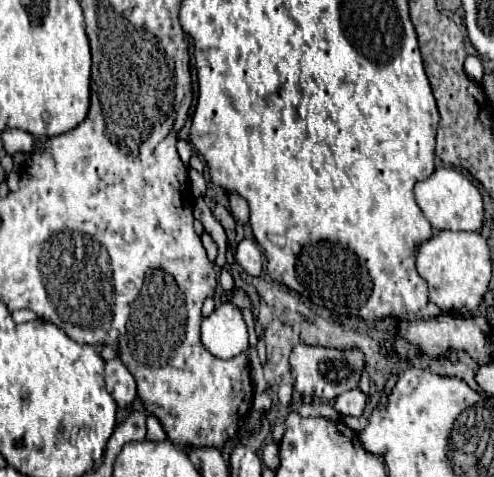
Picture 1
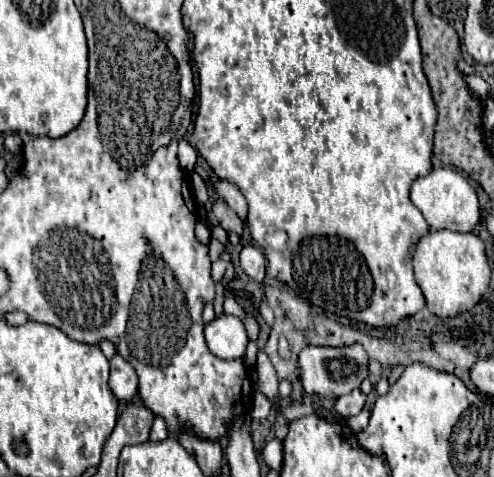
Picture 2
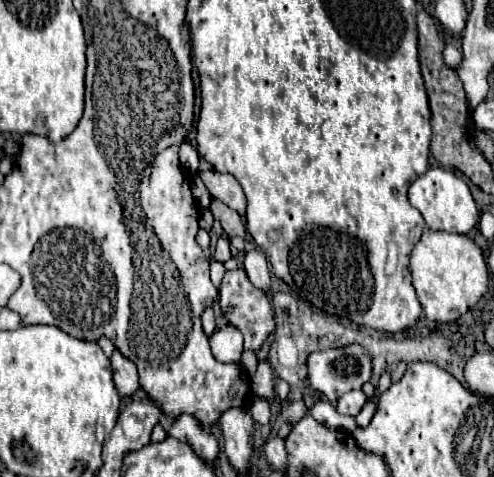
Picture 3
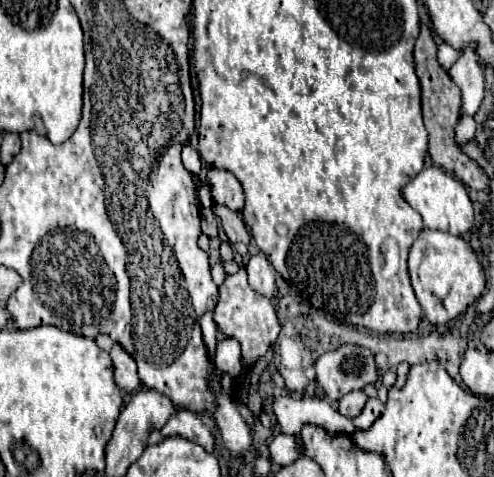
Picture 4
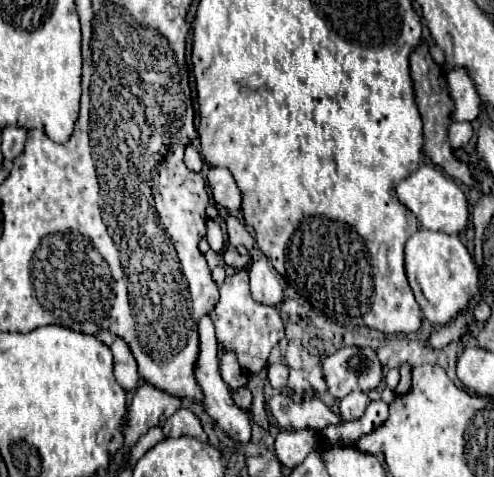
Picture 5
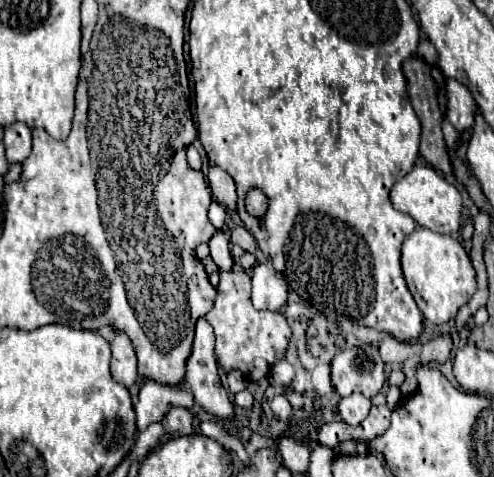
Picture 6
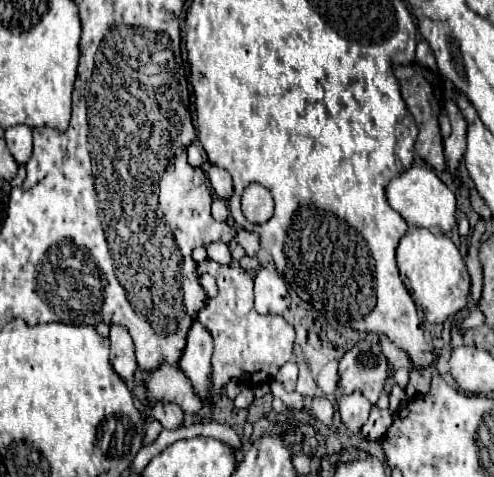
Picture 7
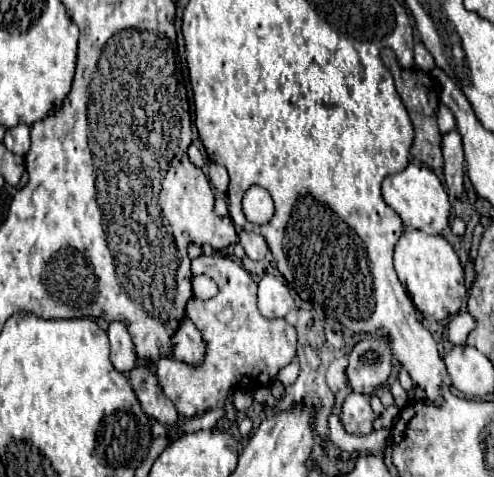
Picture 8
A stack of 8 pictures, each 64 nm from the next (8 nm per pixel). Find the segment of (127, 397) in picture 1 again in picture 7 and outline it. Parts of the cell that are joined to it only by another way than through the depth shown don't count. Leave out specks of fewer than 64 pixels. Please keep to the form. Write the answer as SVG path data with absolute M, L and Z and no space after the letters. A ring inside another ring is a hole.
M110 326L110 344L112 344L112 368L114 372L130 384L136 372L136 358L134 358L134 344L124 326Z

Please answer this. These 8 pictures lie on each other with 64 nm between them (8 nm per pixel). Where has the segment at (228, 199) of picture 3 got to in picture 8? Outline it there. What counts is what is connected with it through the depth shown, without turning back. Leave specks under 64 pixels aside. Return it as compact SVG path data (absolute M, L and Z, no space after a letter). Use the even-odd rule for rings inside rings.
M212 162L212 164L208 166L208 176L210 176L212 186L214 186L218 192L226 194L226 190L228 190L228 182L230 182L226 168L220 166L220 164L216 164L216 162Z

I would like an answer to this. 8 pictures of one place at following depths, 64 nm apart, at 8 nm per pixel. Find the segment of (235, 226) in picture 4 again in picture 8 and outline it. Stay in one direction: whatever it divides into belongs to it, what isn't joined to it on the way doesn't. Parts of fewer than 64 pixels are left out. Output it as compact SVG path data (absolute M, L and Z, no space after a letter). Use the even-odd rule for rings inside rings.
M240 230L240 234L238 234L238 242L244 246L246 256L248 256L250 260L262 260L264 254L268 252L266 240L264 240L260 234L256 234L256 232Z

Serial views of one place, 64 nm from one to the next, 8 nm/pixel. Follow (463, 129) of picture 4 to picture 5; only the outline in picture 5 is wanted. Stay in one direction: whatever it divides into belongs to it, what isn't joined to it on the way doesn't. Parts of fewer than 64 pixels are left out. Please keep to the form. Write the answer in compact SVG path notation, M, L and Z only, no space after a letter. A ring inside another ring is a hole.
M452 122L450 124L450 144L452 148L462 148L470 142L474 130L470 122Z

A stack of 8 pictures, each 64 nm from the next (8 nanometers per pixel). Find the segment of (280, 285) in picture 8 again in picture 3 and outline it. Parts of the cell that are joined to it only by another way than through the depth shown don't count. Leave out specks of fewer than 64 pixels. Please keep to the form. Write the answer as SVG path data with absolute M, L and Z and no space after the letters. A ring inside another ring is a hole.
M248 250L244 254L244 272L248 274L250 282L260 288L260 290L268 290L270 288L270 268L268 268L268 260L260 250Z

